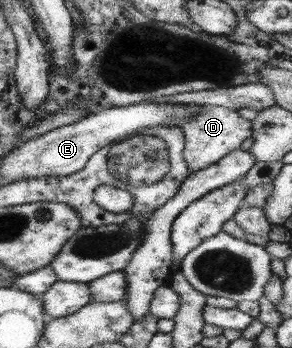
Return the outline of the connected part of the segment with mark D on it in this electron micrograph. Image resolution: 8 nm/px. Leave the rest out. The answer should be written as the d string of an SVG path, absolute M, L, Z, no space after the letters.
M204 105L200 108L197 114L185 118L179 126L184 137L182 160L186 164L188 173L202 170L205 166L218 162L225 154L238 149L241 142L251 136L250 121L242 118L236 110L212 105Z

